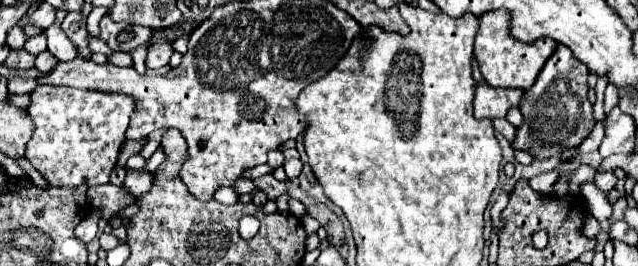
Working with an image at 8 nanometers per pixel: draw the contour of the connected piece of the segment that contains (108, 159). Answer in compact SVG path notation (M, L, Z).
M40 84L32 92L32 102L28 106L36 130L28 142L26 158L52 186L108 184L132 112L134 100L122 94Z

